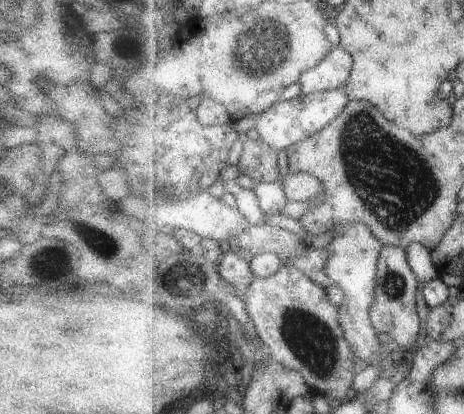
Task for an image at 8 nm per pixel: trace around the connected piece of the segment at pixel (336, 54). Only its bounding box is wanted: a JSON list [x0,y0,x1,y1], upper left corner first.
[299,46,352,95]

